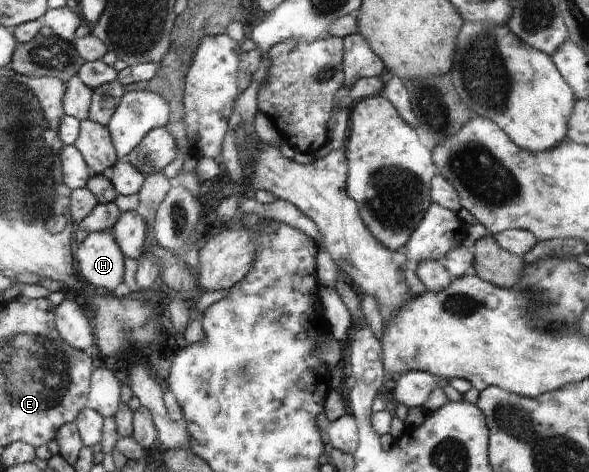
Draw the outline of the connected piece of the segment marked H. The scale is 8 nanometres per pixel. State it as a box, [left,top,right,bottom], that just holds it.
[77,231,125,293]

